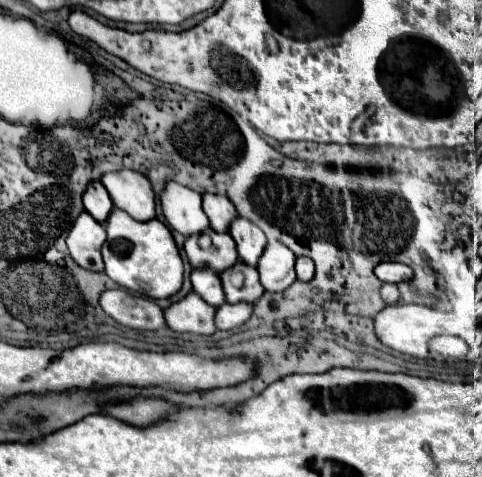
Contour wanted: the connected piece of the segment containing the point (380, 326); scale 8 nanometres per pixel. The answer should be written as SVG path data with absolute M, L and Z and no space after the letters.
M388 305L374 317L374 329L380 341L394 351L428 357L428 331L438 335L438 309L424 305Z

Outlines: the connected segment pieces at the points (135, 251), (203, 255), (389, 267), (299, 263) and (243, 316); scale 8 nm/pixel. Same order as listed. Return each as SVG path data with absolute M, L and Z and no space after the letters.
M112 209L110 217L106 219L108 241L102 247L106 275L114 279L118 285L140 293L150 299L166 299L180 291L182 287L182 257L174 243L170 229L160 223L158 219L140 223L132 219L128 213L120 209Z
M206 229L206 233L212 237L212 245L208 249L198 247L196 235L190 235L186 239L186 255L194 267L212 267L216 273L226 271L238 261L236 255L236 243L228 233L216 233L212 229Z
M380 263L376 269L374 269L376 277L384 283L402 283L402 281L410 281L414 271L404 265L404 263Z
M310 257L296 259L296 275L300 281L310 281L314 277L314 261Z
M224 303L216 311L216 327L218 329L240 327L242 323L246 323L250 319L252 311L254 311L252 303L236 303L236 305Z

